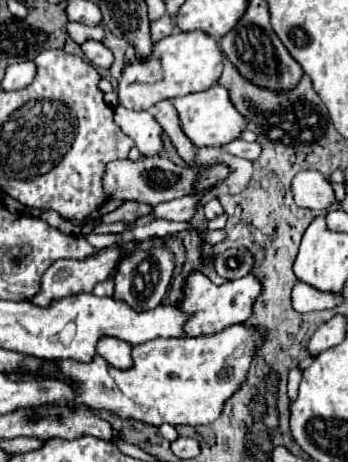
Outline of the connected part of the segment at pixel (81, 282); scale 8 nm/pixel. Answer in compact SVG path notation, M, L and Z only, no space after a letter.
M121 242L121 244L115 244L115 246L103 248L93 258L87 258L85 262L77 262L77 260L57 260L43 274L43 278L41 278L41 290L39 290L39 294L31 302L35 302L37 306L49 306L51 300L67 298L67 296L81 294L81 292L91 292L97 282L103 282L105 278L109 278L109 274L115 274L117 272L117 250L125 248L127 252L131 252L135 248L135 244L137 242Z

